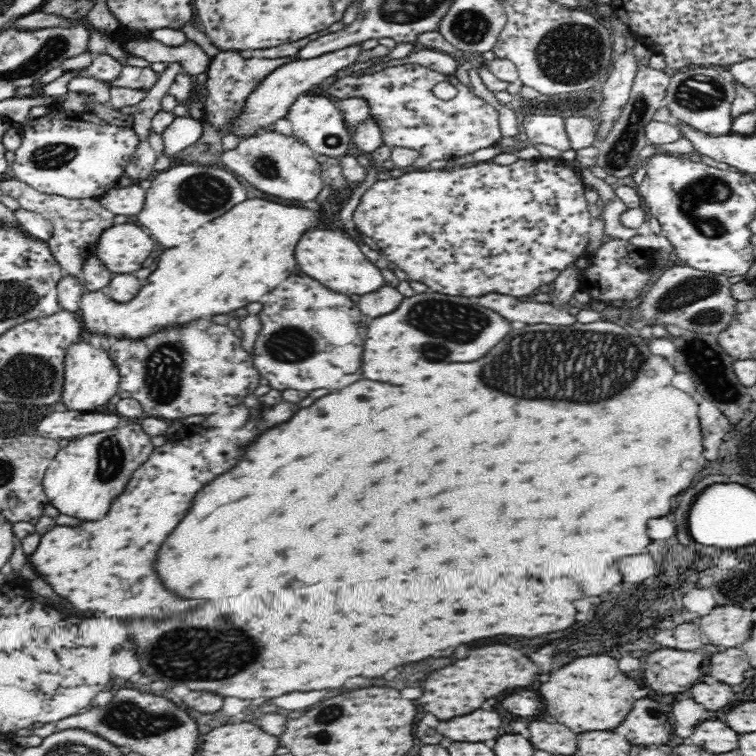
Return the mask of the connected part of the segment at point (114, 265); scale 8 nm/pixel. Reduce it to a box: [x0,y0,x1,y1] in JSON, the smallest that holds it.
[94,224,152,274]

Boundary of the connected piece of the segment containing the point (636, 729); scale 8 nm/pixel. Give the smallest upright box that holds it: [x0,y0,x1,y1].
[616,698,672,748]

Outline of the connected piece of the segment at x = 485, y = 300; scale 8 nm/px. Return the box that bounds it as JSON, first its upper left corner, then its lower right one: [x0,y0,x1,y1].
[477,292,576,326]

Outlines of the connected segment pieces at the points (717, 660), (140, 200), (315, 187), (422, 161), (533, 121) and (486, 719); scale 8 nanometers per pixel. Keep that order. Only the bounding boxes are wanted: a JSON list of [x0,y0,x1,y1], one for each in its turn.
[[708,648,752,684],[97,184,145,216],[222,131,324,205],[325,64,501,170],[520,114,571,153],[436,710,502,742]]

